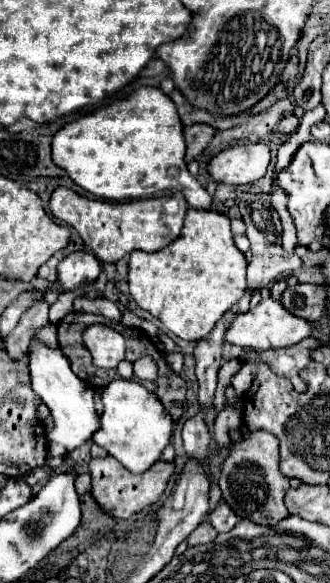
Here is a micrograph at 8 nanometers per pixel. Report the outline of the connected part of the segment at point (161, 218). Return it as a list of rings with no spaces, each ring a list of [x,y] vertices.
[[[58,187],[50,197],[50,211],[56,219],[72,225],[86,247],[104,263],[114,263],[132,251],[158,251],[178,239],[184,215],[188,211],[186,197],[174,193],[170,197],[158,199],[138,199],[138,201],[100,201],[78,195],[66,187]]]

